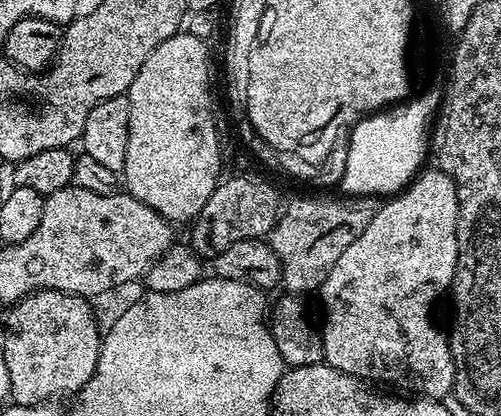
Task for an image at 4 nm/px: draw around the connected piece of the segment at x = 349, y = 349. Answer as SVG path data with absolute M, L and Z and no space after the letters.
M432 167L429 173L421 172L403 191L389 196L377 208L374 219L370 219L370 227L342 251L342 256L338 258L338 263L330 267L330 275L320 284L318 297L324 300L324 361L332 365L338 371L342 371L351 377L359 377L365 383L377 381L380 385L393 385L393 390L403 391L408 395L415 395L420 399L443 399L453 392L456 383L456 368L452 358L452 342L447 328L444 329L436 322L436 304L440 301L440 296L445 296L446 290L452 284L452 276L458 263L458 239L456 238L456 228L458 227L458 195L456 185L450 179L450 175L441 173L439 168Z

